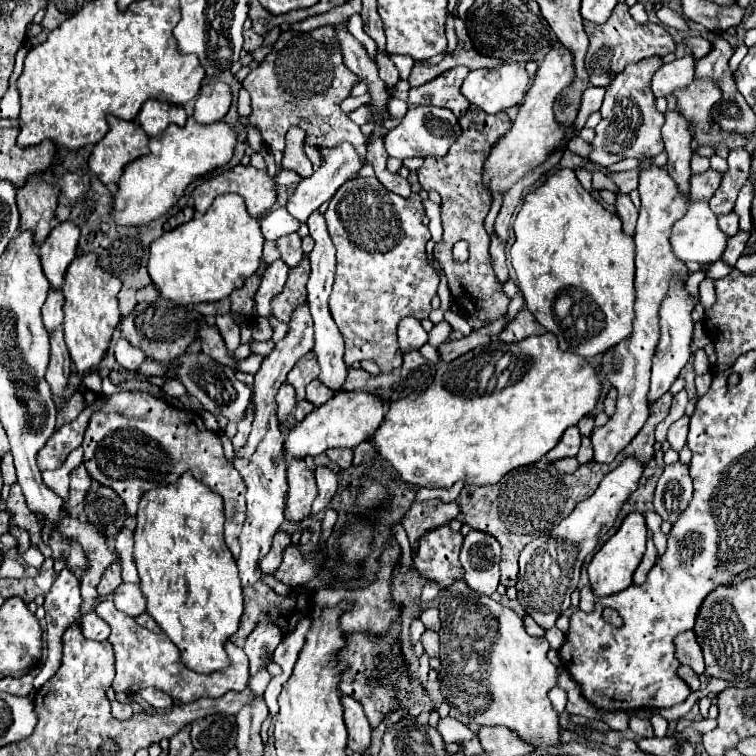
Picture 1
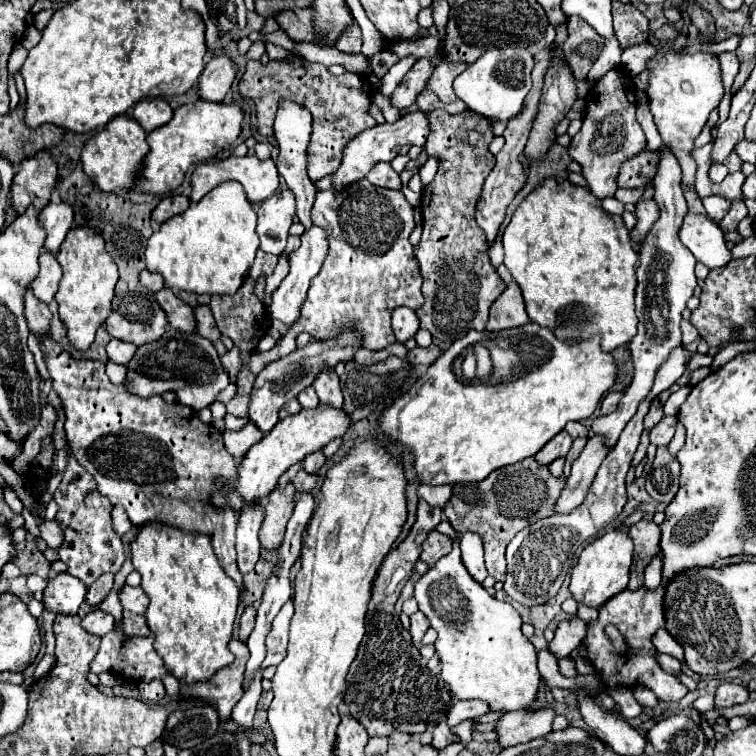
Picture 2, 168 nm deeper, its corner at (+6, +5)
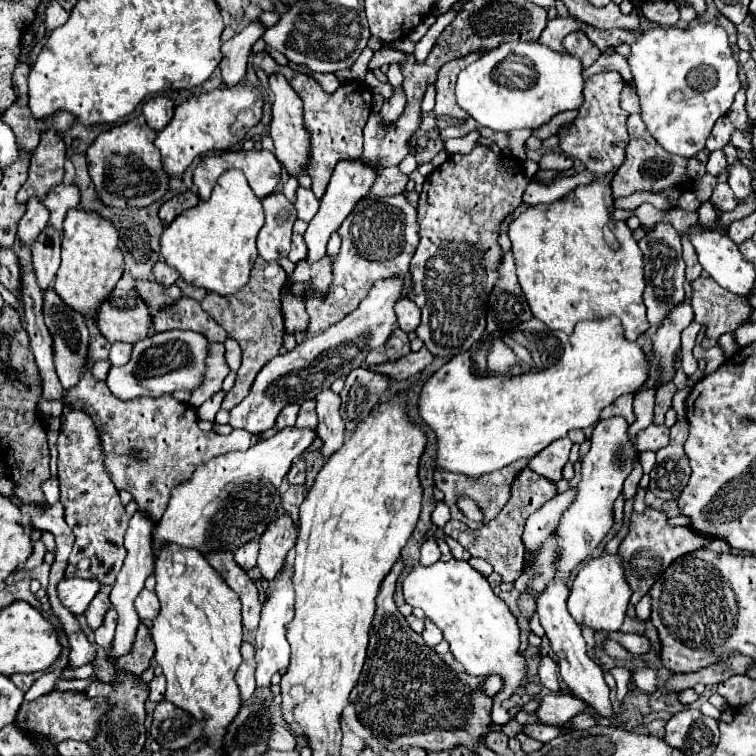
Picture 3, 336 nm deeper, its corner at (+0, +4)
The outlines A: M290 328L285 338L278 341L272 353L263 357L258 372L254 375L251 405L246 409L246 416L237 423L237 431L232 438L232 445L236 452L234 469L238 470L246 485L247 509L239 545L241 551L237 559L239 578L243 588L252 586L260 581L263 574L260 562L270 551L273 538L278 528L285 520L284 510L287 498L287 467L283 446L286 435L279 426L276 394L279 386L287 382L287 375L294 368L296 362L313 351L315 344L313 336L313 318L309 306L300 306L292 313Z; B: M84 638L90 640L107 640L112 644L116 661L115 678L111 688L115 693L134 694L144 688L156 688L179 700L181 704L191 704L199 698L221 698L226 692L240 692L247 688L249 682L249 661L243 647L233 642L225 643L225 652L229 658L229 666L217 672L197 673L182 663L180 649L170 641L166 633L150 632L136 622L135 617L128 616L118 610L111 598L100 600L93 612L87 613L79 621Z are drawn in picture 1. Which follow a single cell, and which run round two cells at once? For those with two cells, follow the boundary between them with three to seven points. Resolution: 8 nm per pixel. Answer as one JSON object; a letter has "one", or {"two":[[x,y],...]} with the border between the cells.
{"A":{"two":[[252,404],[253,416],[250,431],[245,444],[236,452]]},"B":{"two":[[93,612],[109,627],[108,638]]}}

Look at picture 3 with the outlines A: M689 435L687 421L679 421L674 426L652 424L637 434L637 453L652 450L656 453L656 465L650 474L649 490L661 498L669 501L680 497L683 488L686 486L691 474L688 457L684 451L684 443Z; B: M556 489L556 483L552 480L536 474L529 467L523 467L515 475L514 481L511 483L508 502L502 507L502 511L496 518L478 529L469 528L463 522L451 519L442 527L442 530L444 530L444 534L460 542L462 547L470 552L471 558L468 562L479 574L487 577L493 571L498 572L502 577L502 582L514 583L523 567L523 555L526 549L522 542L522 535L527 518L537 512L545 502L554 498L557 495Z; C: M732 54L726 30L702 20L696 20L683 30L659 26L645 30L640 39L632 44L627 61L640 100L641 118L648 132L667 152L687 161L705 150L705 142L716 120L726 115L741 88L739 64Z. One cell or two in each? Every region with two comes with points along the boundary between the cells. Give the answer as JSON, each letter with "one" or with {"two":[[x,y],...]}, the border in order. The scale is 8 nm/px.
{"A":{"two":[[671,427],[669,429],[669,441],[655,452]]},"B":{"two":[[471,557],[485,559],[493,570]]},"C":"one"}

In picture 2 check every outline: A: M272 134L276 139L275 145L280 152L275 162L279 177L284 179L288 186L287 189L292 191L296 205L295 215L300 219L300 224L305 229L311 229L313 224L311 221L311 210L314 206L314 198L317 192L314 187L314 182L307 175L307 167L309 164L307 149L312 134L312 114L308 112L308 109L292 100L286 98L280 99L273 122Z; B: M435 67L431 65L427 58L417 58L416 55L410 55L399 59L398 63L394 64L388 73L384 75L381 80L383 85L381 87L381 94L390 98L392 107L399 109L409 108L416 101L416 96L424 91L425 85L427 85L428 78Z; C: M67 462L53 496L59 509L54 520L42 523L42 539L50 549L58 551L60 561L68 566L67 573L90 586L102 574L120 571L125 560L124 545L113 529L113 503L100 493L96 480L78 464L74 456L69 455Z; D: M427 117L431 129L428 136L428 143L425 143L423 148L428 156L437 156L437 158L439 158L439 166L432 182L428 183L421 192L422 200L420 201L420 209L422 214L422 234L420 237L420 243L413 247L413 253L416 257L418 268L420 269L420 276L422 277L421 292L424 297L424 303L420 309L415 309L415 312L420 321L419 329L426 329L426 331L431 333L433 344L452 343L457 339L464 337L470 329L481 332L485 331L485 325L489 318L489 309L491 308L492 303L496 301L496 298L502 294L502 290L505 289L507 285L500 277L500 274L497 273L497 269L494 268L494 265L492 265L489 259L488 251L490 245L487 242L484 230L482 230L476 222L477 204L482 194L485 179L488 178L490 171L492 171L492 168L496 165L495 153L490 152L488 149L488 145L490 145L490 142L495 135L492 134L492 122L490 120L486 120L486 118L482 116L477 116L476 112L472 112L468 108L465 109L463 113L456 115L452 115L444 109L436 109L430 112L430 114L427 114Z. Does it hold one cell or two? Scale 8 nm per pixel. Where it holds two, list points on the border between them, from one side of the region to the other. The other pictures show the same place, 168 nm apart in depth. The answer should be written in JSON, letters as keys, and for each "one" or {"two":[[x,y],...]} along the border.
{"A":"one","B":{"two":[[417,58],[403,77],[388,96]]},"C":{"two":[[55,518],[63,530],[63,540],[59,550]]},"D":"one"}

